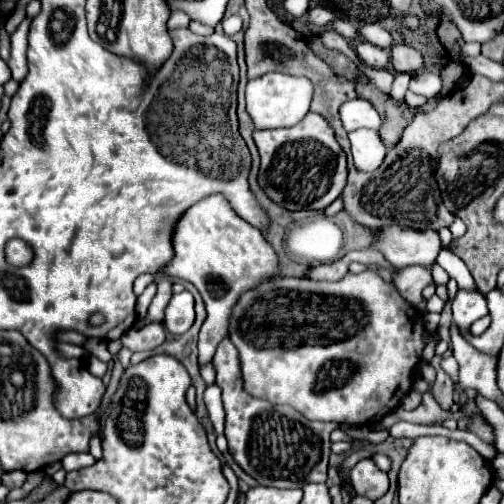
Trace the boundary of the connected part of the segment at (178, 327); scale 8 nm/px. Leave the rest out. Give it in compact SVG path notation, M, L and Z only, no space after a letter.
M190 291L174 295L166 307L164 327L170 333L186 333L194 323L194 297Z

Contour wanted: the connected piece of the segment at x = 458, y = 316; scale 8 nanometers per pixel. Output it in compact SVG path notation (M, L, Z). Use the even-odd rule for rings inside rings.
M458 291L454 303L451 305L454 323L463 332L470 333L470 325L476 319L488 315L488 307L484 295L474 291Z

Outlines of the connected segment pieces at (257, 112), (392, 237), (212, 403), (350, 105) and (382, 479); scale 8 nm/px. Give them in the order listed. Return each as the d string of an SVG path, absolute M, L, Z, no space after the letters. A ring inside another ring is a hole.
M266 73L258 79L248 81L246 85L246 109L256 125L256 129L276 129L276 127L292 127L304 119L310 111L314 87L306 77L292 77L284 73Z
M390 225L376 229L376 243L372 247L380 249L394 267L402 269L410 265L434 265L442 243L436 231L414 231Z
M214 383L214 385L206 385L206 391L204 391L204 403L206 403L206 409L208 417L214 427L214 431L217 434L223 434L225 428L225 411L222 407L222 397L220 397L220 387Z
M356 99L348 101L340 109L340 119L344 123L346 131L356 131L356 129L380 129L382 119L372 107L370 101L366 99Z
M362 459L348 471L348 485L374 501L388 491L388 475L382 473L372 459Z

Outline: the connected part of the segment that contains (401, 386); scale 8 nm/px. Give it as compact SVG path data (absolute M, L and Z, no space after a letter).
M364 271L364 273L358 273L358 275L348 273L344 279L340 279L336 283L328 283L328 281L318 283L318 281L304 281L300 277L282 277L278 281L258 285L256 289L242 295L242 299L238 301L238 305L232 313L232 321L230 321L230 339L236 345L236 349L240 351L244 389L250 395L272 401L272 403L278 403L278 405L290 405L298 413L302 413L304 417L308 417L312 421L358 423L358 425L370 425L370 423L380 421L386 413L390 413L394 407L398 407L400 401L404 399L404 395L410 391L412 371L422 359L422 349L424 349L422 331L424 331L424 323L420 321L418 311L408 301L404 301L400 297L400 293L396 291L396 287L392 283L388 285L374 271Z

